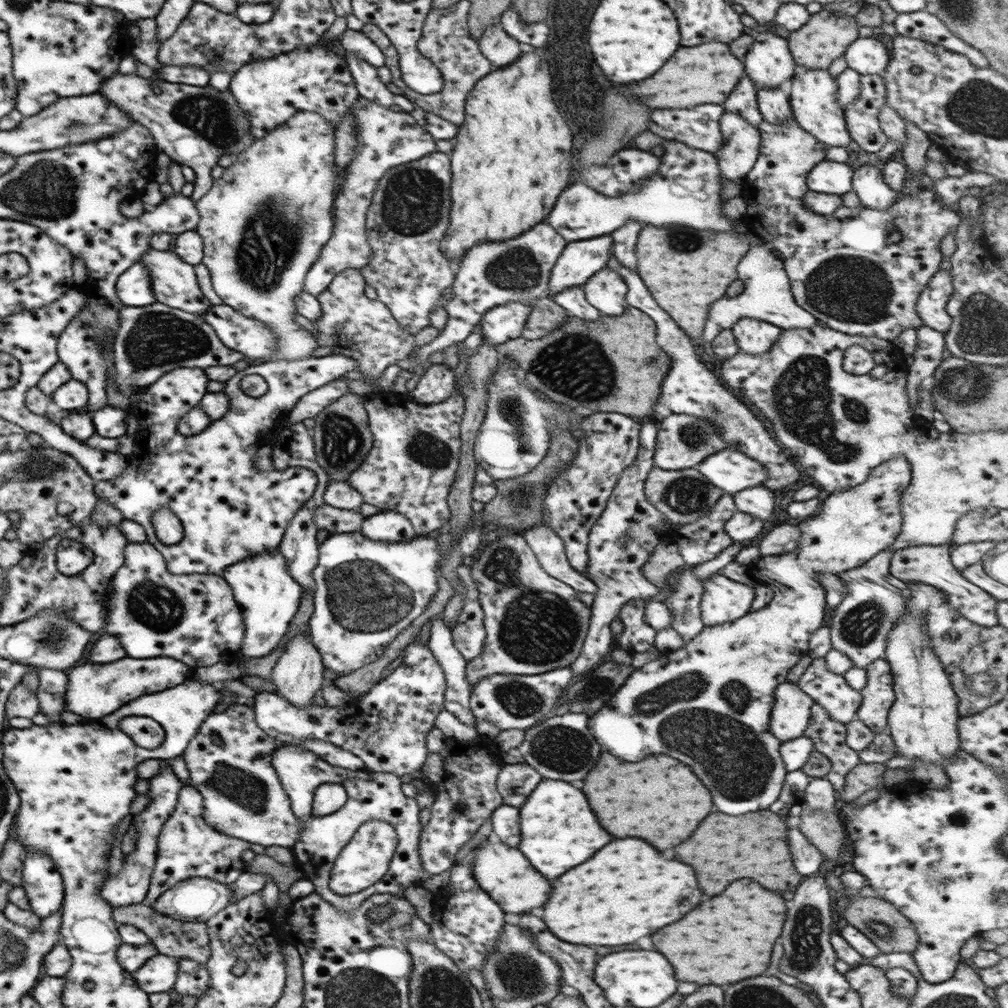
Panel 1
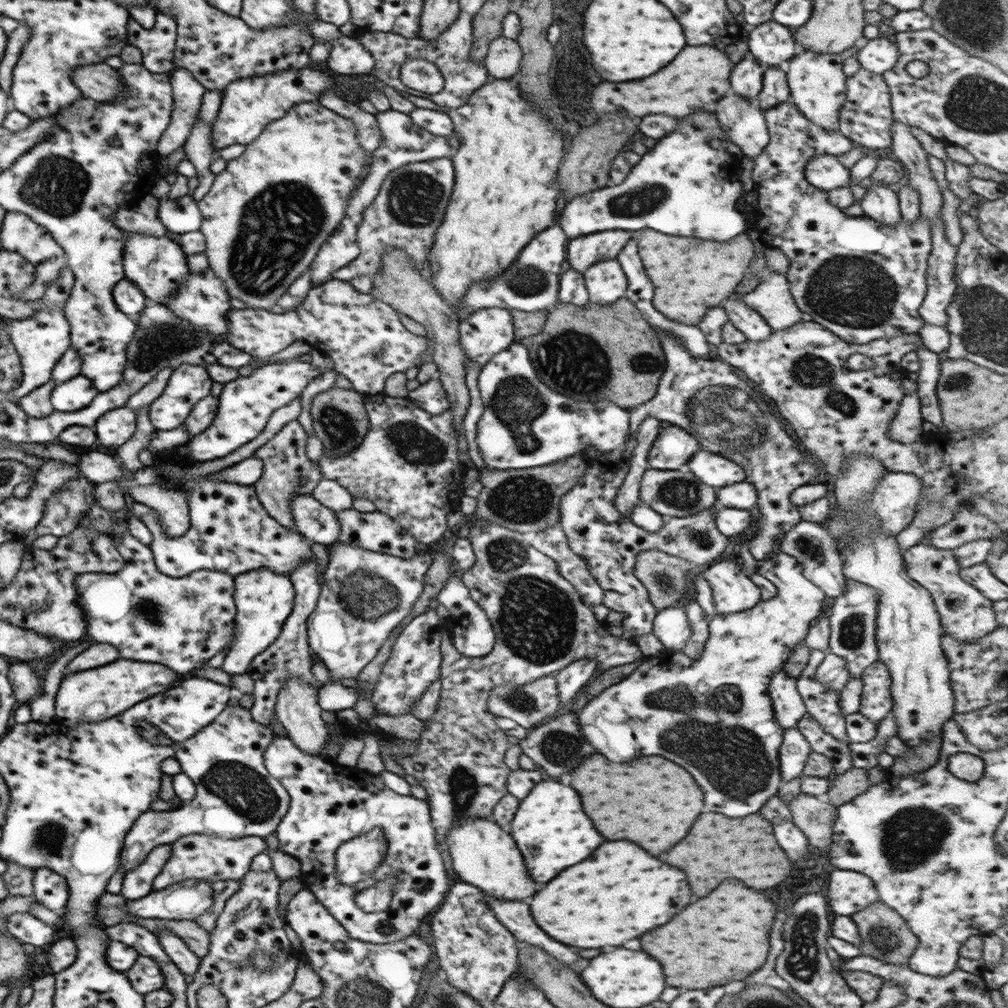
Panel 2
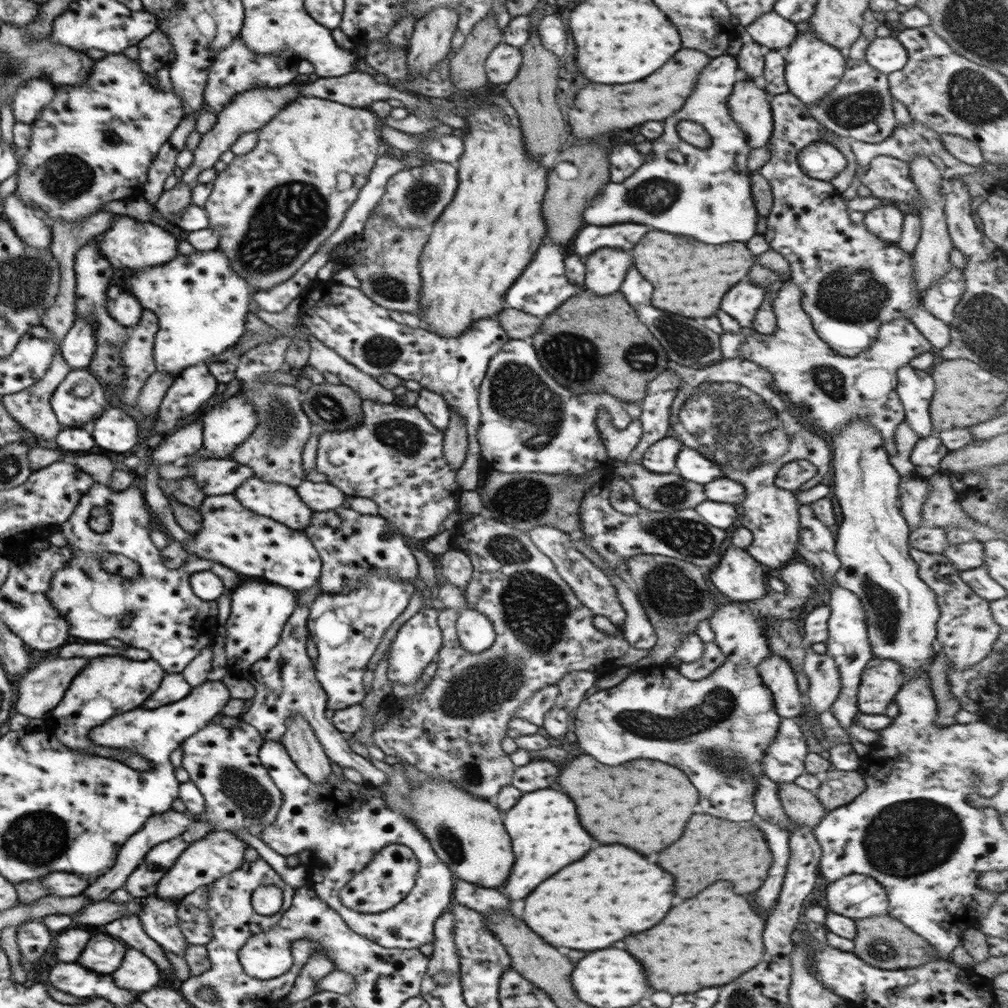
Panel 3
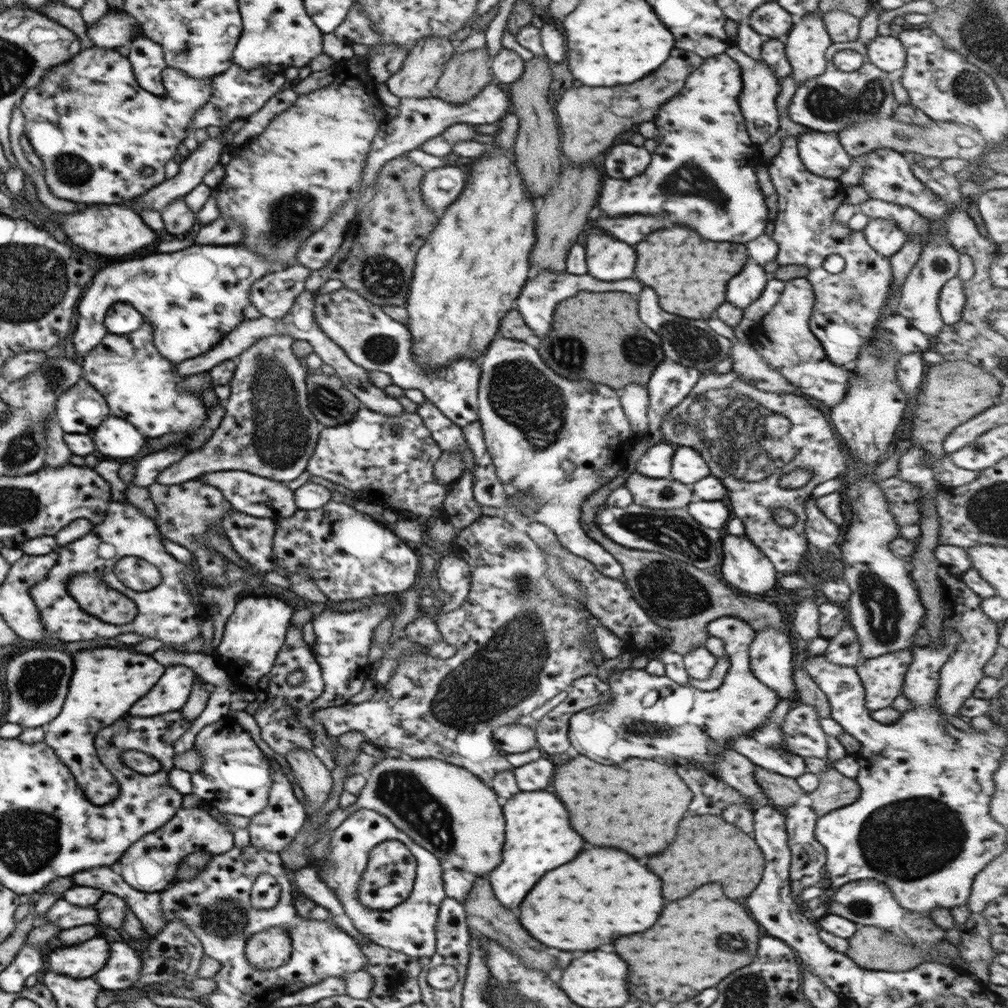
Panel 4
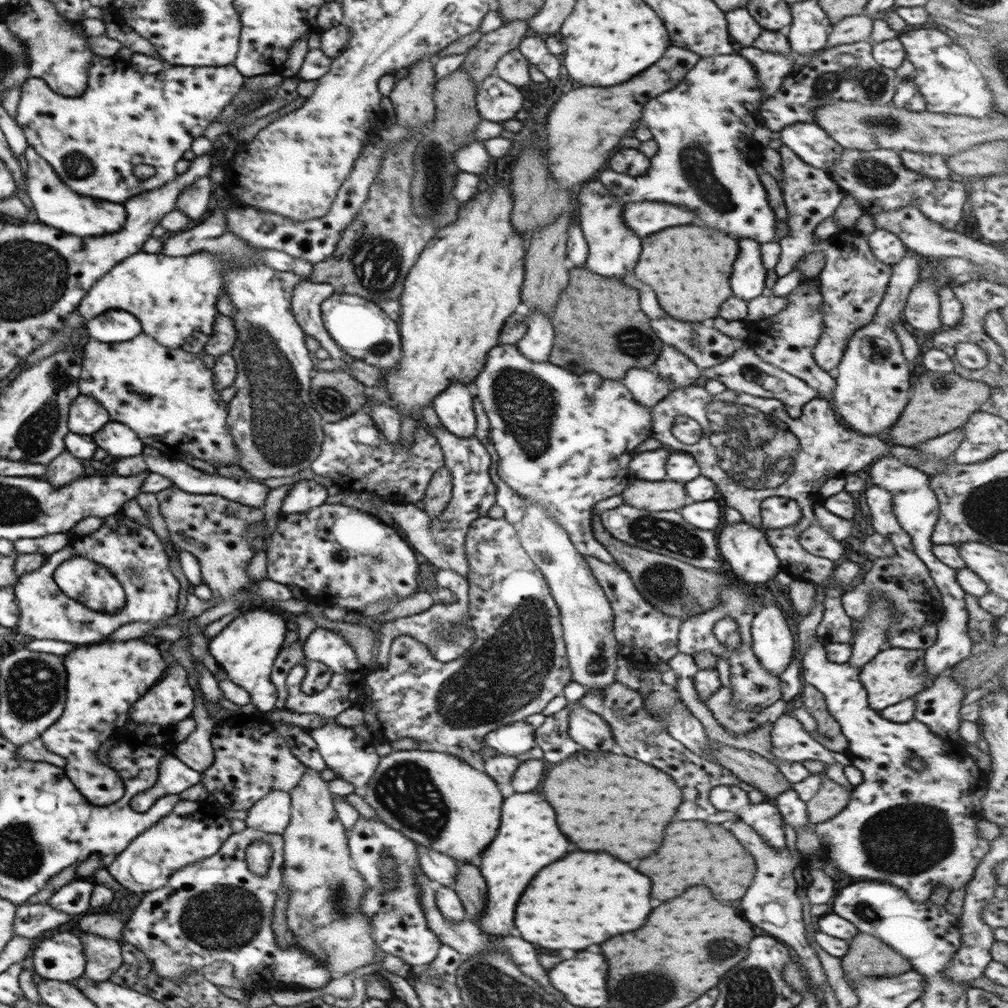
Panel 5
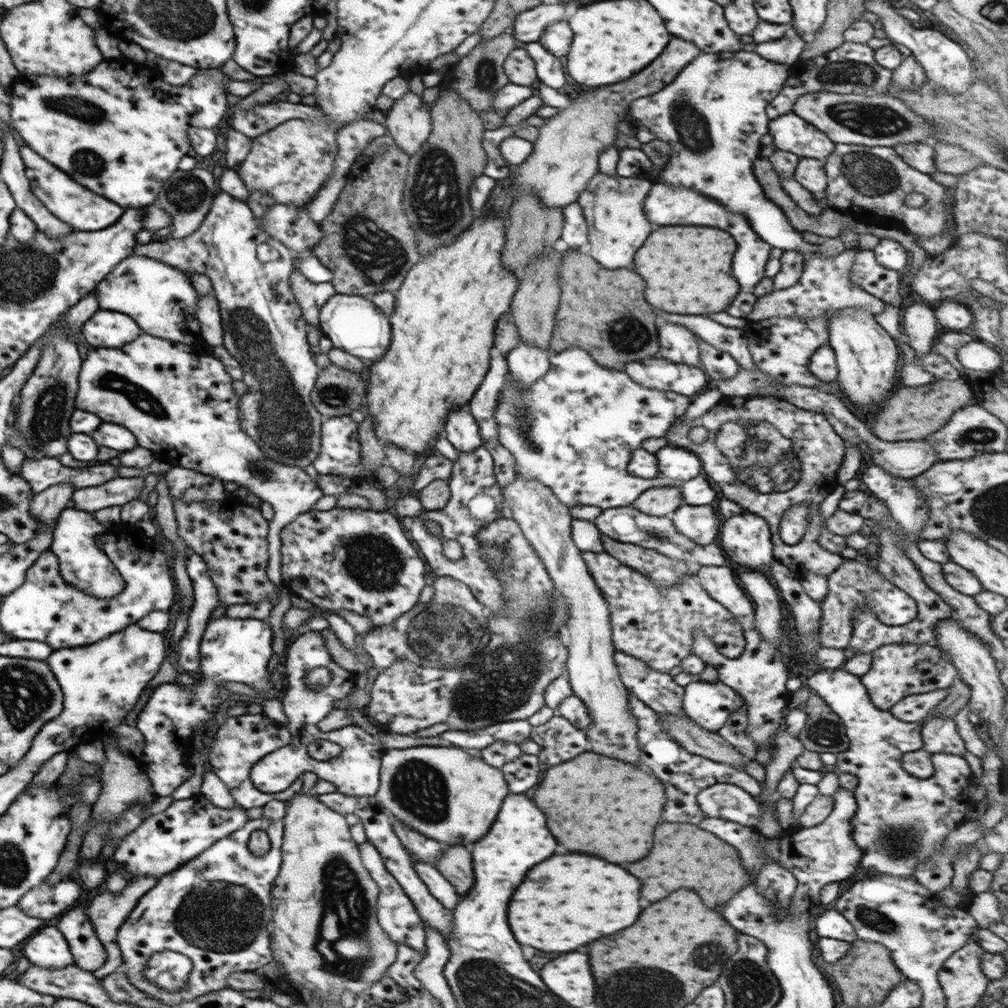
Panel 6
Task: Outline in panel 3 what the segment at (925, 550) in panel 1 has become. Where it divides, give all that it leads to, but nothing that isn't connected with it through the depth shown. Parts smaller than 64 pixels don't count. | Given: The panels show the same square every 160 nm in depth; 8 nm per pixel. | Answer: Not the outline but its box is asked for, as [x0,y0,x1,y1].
[908,548,1002,671]

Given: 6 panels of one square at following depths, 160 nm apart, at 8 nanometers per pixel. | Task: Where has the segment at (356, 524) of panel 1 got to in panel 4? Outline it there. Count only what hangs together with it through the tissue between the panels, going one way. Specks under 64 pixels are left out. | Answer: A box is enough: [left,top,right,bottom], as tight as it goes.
[197,471,295,522]

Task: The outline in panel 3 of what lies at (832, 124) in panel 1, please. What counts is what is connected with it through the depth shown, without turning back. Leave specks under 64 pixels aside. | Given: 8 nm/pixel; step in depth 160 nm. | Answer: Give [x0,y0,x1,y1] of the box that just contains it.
[783,33,845,107]

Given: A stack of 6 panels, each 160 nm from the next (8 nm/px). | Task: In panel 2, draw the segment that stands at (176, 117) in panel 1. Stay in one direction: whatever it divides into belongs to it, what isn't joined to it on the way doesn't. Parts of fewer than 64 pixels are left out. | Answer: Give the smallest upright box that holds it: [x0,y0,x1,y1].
[72,63,216,201]

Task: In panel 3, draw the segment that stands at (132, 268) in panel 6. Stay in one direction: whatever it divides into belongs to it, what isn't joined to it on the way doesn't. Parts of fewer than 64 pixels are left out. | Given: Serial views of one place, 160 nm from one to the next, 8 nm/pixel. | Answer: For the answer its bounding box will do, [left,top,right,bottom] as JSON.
[59,251,253,372]

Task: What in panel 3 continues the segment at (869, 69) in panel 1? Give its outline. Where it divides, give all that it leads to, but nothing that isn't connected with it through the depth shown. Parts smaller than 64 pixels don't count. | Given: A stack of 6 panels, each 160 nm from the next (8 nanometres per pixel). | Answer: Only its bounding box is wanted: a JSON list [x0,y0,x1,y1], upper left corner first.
[863,37,907,75]

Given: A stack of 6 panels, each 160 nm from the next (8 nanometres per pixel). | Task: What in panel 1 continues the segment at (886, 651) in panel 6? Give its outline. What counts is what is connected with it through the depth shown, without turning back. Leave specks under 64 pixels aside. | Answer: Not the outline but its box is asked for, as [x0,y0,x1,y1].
[856,659,894,734]

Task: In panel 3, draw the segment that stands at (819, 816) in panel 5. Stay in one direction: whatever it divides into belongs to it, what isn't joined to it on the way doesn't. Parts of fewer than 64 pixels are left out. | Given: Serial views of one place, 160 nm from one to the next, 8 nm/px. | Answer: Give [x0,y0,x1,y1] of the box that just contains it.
[815,768,864,810]

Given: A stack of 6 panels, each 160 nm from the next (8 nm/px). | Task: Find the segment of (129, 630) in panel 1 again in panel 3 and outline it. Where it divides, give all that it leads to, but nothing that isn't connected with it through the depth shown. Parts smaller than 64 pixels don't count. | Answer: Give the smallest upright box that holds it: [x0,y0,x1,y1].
[45,478,239,674]

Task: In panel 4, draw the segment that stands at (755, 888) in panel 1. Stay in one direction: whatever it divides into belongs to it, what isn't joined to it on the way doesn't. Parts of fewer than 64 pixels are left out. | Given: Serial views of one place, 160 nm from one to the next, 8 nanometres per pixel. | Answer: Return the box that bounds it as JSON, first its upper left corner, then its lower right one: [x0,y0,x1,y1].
[613,884,759,1006]

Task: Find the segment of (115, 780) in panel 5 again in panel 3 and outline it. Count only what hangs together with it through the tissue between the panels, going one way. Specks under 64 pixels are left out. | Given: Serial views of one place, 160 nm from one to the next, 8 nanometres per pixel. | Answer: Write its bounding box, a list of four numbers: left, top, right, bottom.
[46,656,166,771]

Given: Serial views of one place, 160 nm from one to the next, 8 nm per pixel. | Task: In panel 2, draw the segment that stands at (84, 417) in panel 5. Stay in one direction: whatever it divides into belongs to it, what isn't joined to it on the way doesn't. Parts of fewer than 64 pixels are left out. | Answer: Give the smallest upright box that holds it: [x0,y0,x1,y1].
[49,375,97,412]

